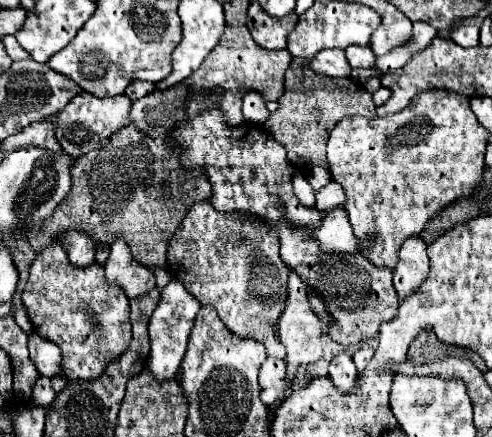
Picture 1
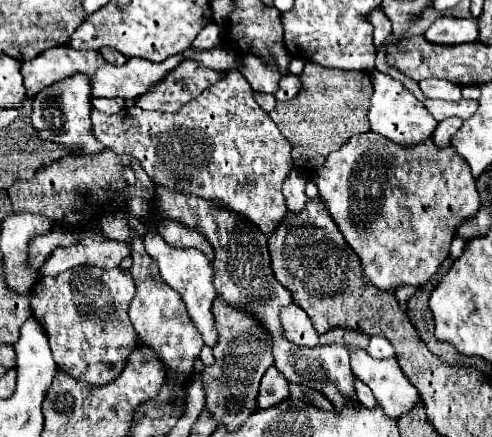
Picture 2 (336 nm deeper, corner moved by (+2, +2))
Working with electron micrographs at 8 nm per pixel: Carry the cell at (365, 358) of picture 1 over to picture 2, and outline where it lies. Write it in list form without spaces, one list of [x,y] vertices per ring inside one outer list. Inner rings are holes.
[[[372,336],[370,338],[370,346],[368,346],[366,352],[370,356],[374,356],[374,358],[390,358],[390,356],[394,356],[392,344],[386,338],[382,338],[382,336]]]

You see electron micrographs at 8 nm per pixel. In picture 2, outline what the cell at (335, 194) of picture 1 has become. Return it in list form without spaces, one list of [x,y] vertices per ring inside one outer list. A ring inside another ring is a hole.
[[[294,168],[284,180],[284,196],[286,196],[286,206],[290,212],[300,212],[306,206],[304,186],[306,186],[304,174]]]

